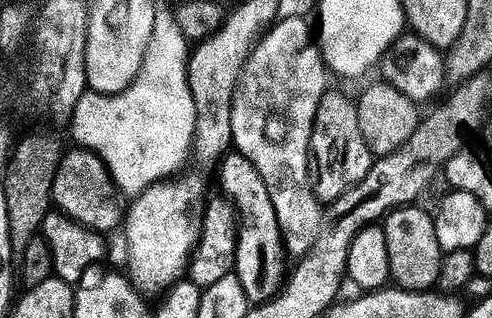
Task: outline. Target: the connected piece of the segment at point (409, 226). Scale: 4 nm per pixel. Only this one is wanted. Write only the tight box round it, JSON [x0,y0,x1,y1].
[382,204,446,293]

